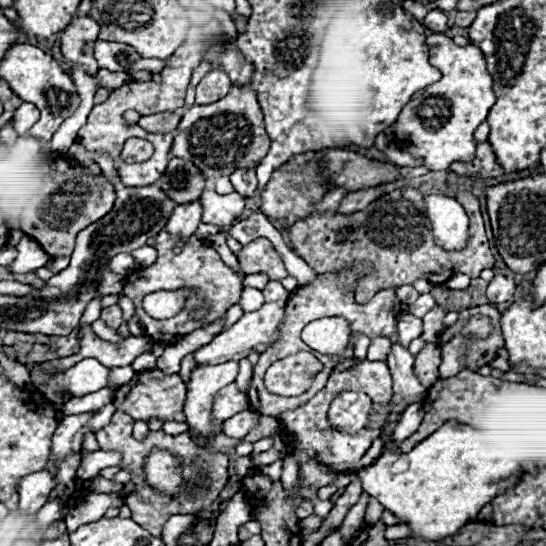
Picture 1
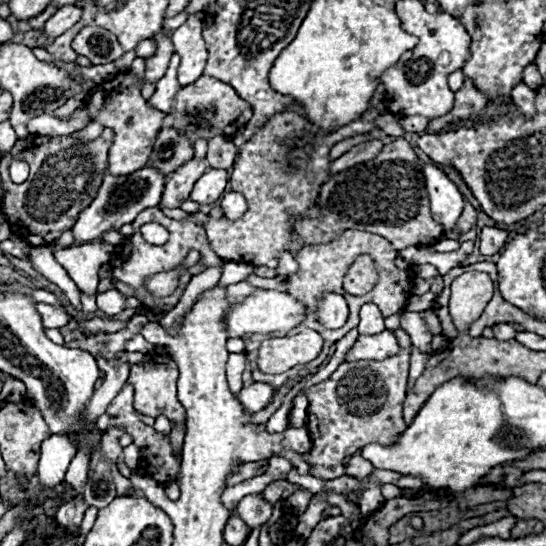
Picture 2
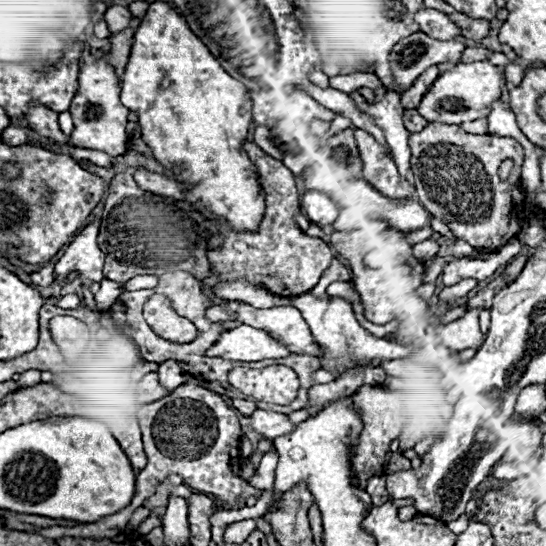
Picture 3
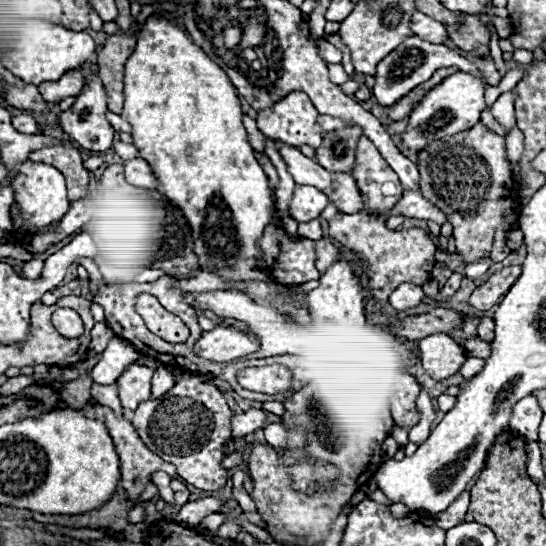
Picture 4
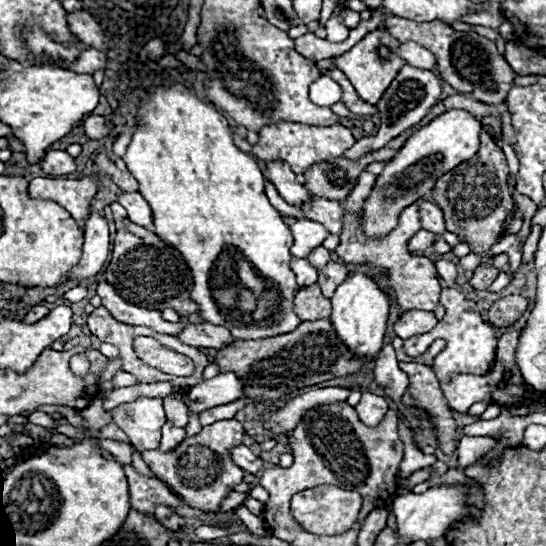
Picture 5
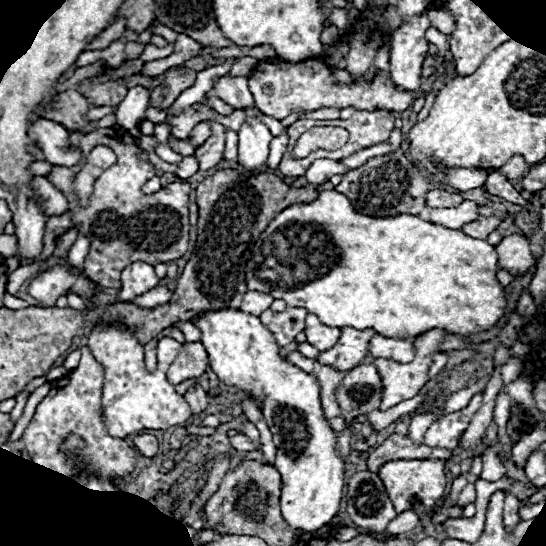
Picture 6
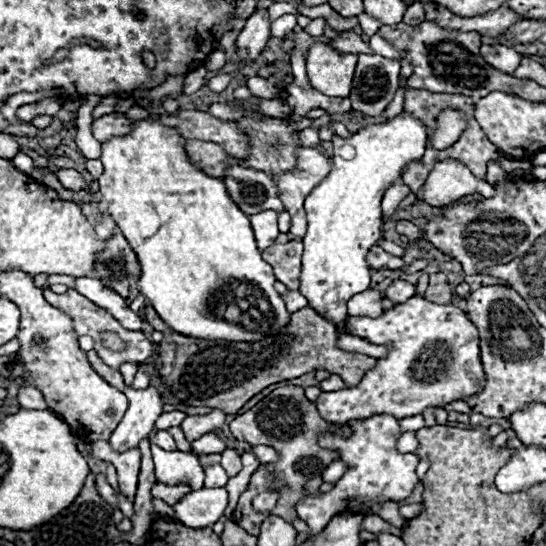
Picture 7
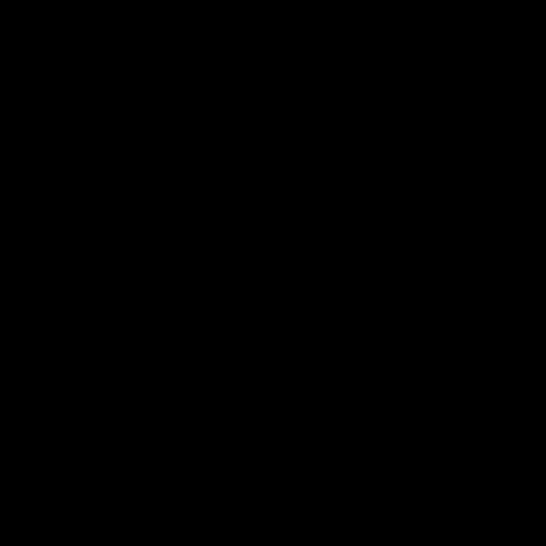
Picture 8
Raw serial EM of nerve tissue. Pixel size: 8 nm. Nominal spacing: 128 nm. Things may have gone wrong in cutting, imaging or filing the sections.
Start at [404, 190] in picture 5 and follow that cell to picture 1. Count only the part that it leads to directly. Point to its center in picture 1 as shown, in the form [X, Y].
[33, 75]

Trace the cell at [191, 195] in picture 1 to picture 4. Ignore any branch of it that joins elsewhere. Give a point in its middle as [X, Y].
[337, 152]

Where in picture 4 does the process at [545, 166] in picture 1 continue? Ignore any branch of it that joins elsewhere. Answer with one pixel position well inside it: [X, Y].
[24, 124]

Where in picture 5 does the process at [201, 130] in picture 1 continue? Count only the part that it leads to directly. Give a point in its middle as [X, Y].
[301, 145]

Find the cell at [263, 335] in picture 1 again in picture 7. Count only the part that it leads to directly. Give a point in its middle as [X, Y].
[146, 405]

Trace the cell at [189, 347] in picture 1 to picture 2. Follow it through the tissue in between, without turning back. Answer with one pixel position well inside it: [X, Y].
[234, 272]

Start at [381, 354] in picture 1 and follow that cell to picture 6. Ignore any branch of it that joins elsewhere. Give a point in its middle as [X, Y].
[233, 92]

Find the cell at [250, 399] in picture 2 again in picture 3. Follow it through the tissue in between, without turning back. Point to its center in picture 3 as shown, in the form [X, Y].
[270, 425]

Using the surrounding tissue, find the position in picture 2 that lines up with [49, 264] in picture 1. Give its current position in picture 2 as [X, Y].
[37, 255]

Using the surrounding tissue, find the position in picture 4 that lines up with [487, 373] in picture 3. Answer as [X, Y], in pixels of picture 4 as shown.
[491, 377]

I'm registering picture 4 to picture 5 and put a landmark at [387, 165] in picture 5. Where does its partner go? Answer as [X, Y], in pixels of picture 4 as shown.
[381, 133]

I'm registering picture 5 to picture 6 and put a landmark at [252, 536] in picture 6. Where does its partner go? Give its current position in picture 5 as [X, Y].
[504, 163]

